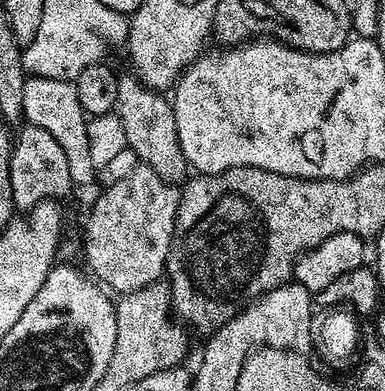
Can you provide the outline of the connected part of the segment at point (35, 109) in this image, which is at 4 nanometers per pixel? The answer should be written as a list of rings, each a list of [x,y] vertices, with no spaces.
[[[27,75],[24,82],[24,117],[29,123],[40,126],[60,142],[68,157],[68,168],[75,181],[95,175],[96,169],[88,154],[88,134],[84,127],[84,113],[78,106],[78,95],[73,80],[61,80]]]

